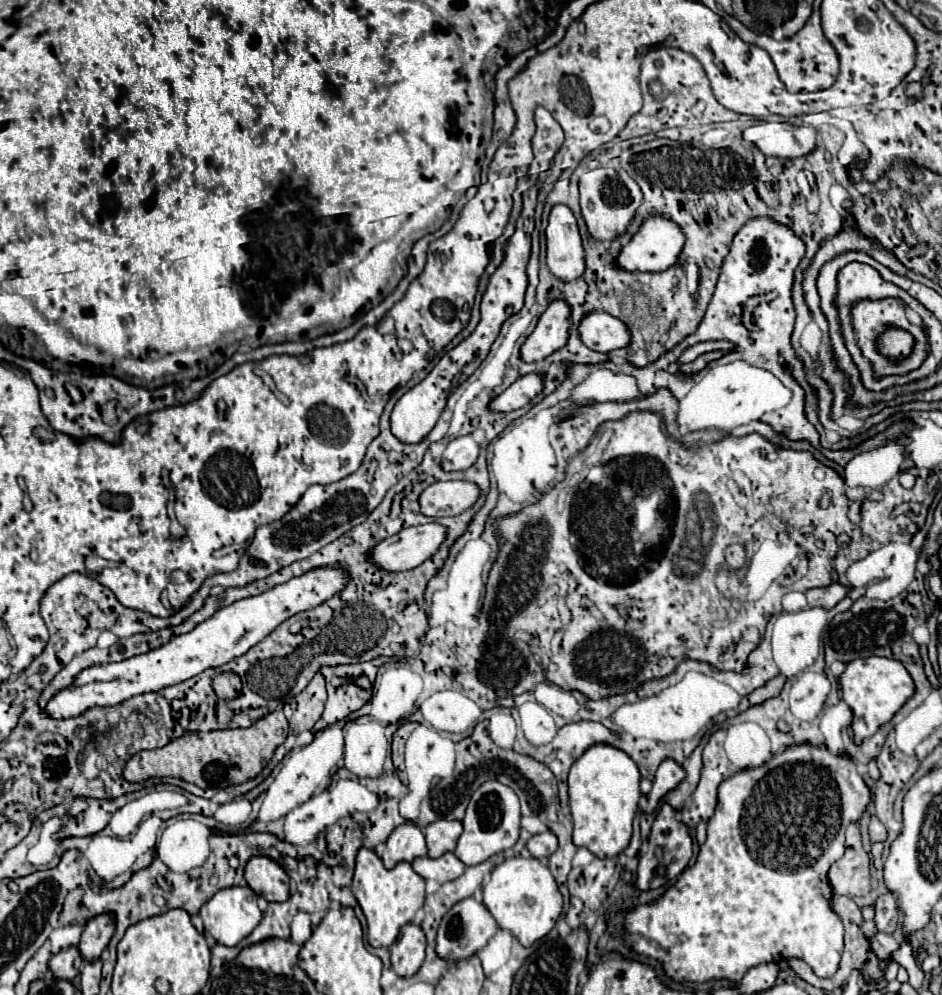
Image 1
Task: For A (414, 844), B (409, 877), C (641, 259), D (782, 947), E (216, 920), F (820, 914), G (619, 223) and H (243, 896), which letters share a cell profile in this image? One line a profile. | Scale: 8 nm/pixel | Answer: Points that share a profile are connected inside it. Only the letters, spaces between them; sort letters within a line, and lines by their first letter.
A
B
C
D F
E H
G

